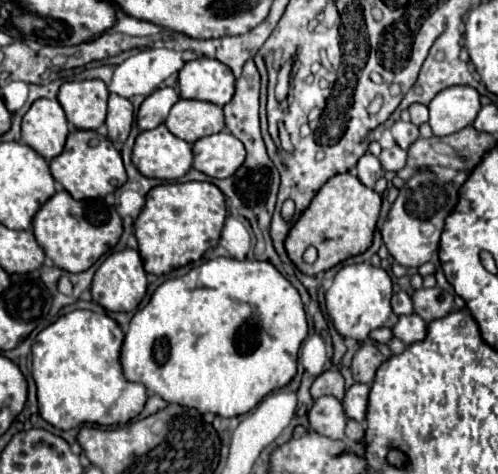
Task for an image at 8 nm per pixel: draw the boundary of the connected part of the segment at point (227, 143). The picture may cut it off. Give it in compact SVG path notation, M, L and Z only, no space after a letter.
M230 132L200 138L192 146L194 168L212 178L230 178L244 162L246 150Z

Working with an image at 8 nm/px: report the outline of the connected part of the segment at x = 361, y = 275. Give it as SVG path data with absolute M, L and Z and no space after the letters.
M372 264L344 266L334 276L334 282L325 294L326 311L334 328L342 338L354 338L356 342L364 342L368 334L376 328L382 326L394 328L398 316L392 312L390 300L392 300L390 276L382 268L374 268Z

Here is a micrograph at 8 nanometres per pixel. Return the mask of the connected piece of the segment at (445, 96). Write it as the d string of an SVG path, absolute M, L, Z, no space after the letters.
M452 86L442 90L430 104L430 120L434 136L446 136L474 122L480 104L480 94L472 86Z

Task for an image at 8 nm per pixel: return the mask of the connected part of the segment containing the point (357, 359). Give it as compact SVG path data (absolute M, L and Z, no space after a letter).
M364 342L354 354L354 360L350 366L354 380L362 384L372 384L376 370L382 362L384 362L384 356L378 352L378 348L372 342Z

